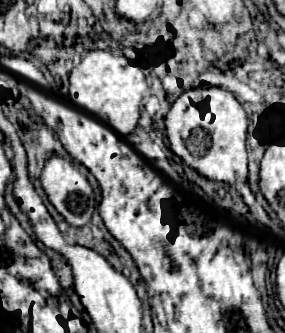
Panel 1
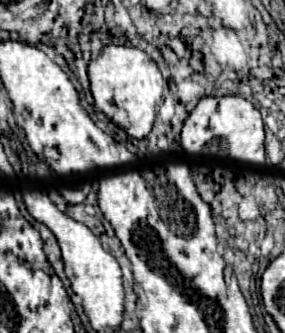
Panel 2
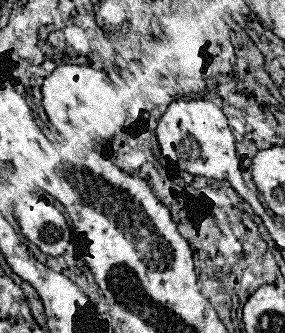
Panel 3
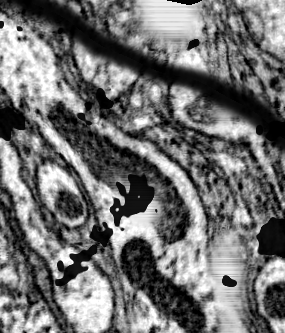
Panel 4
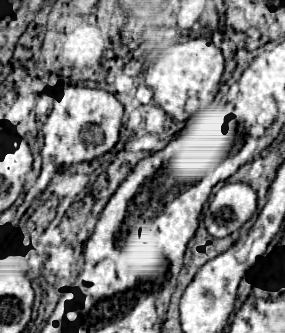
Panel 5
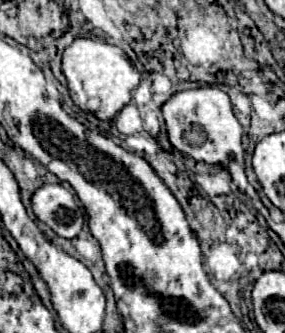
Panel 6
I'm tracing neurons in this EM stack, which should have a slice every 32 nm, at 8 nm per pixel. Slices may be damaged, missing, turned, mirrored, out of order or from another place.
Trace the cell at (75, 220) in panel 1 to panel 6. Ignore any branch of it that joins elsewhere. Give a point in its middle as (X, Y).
(54, 205)

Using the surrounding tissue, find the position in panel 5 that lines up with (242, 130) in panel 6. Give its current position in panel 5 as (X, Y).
(42, 130)

